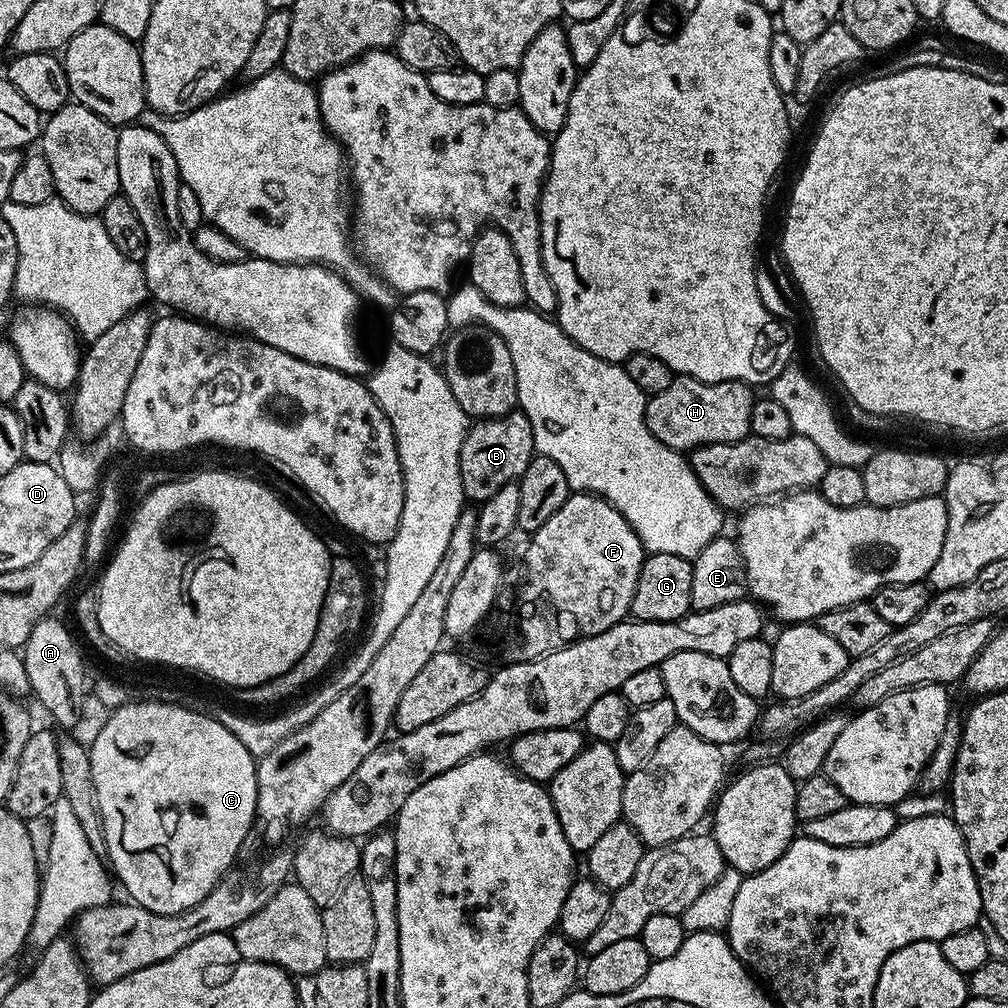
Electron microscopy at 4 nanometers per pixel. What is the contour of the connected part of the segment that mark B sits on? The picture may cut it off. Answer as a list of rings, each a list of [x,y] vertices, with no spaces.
[[[513,410],[504,416],[477,419],[469,427],[460,451],[460,477],[465,497],[476,500],[472,502],[494,498],[502,486],[519,481],[535,455],[534,434],[524,412]]]

